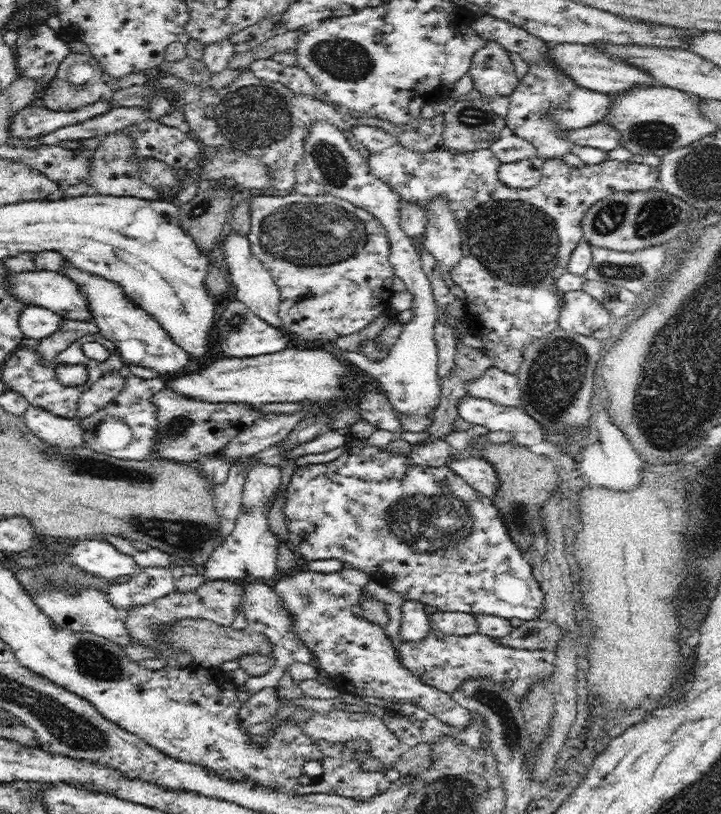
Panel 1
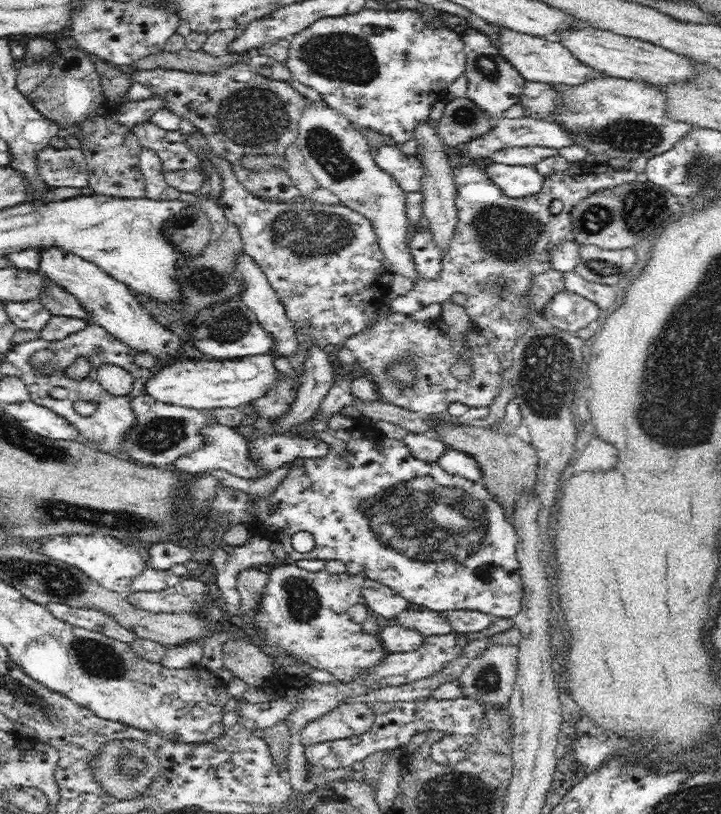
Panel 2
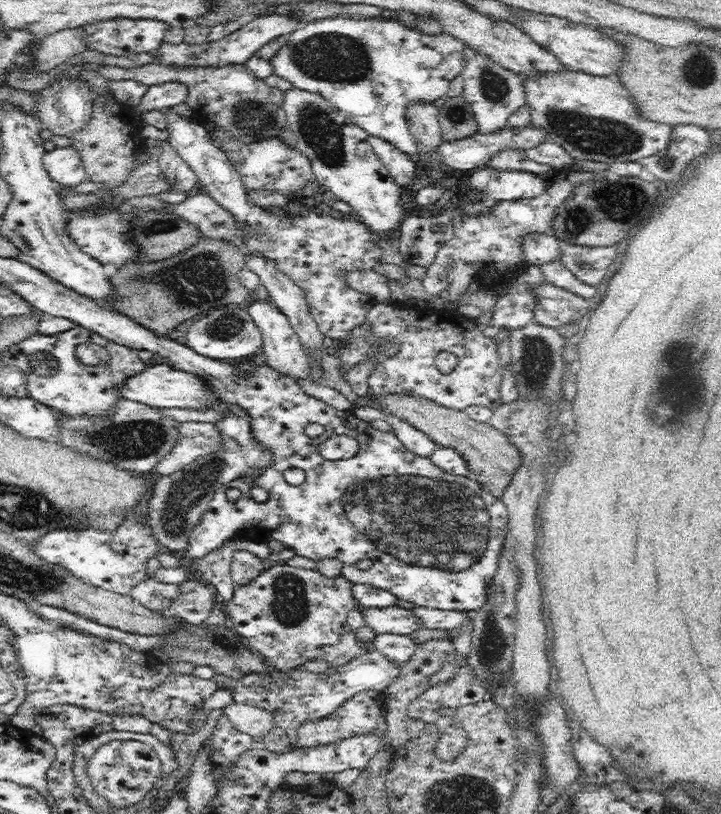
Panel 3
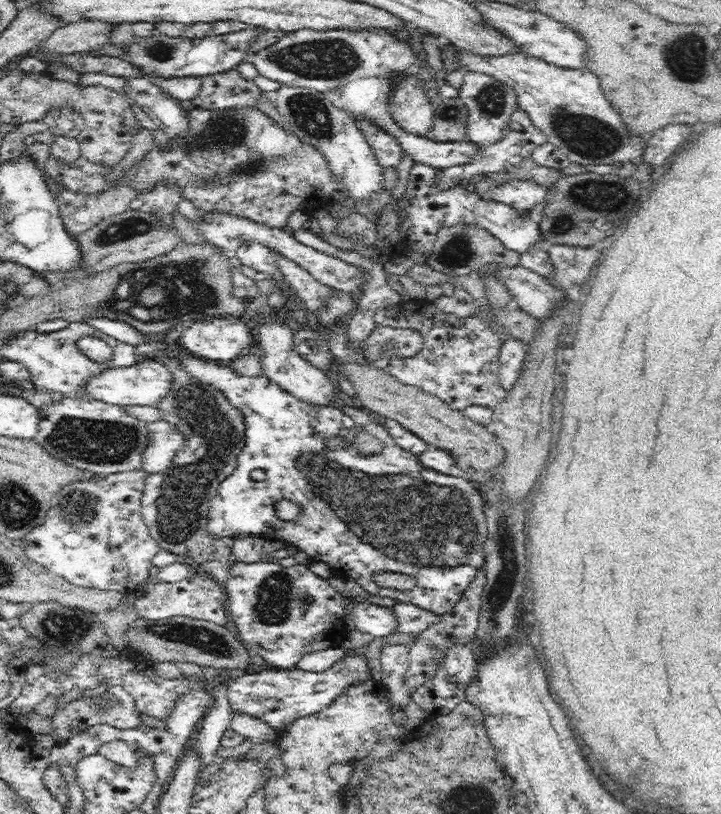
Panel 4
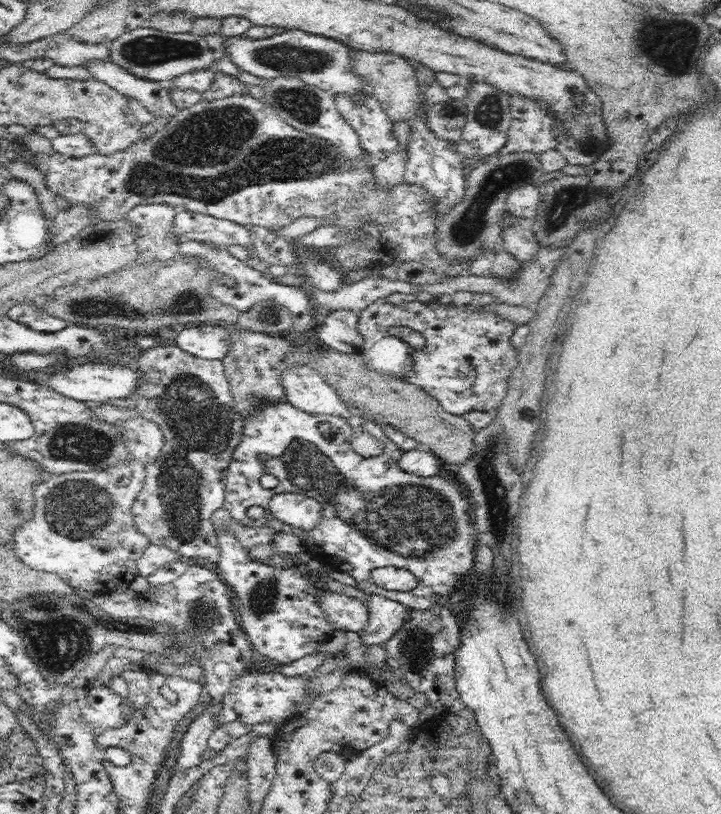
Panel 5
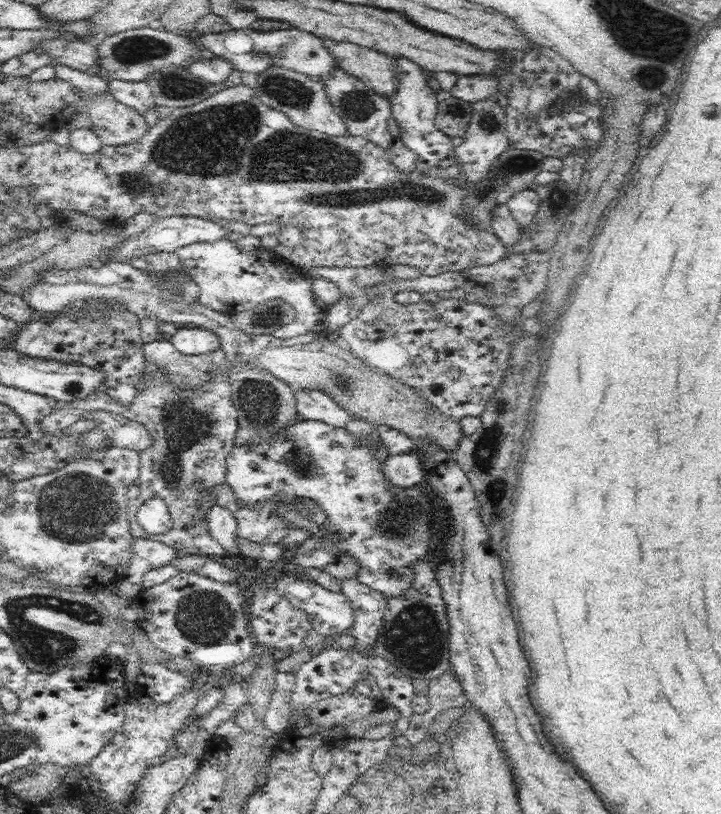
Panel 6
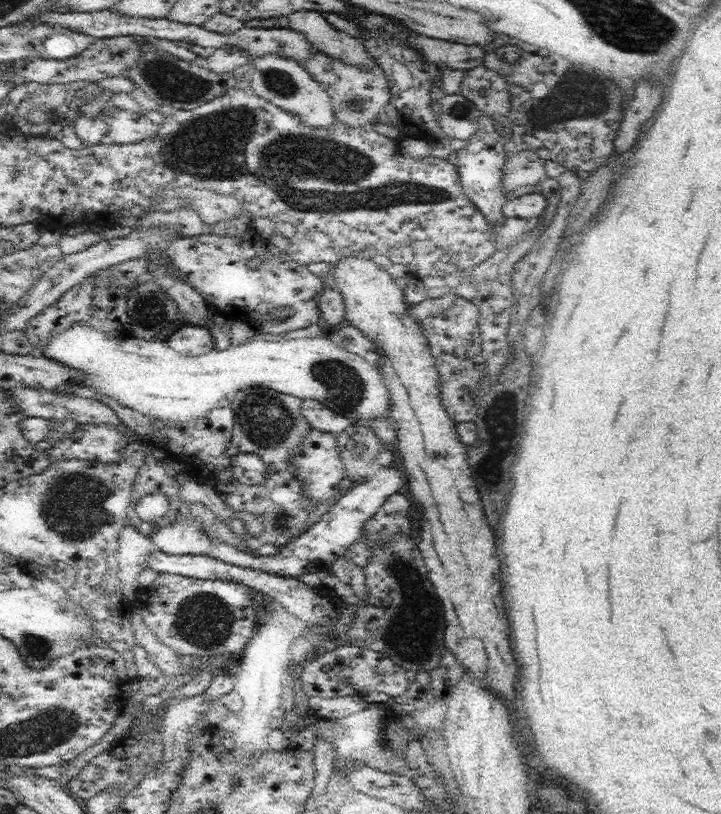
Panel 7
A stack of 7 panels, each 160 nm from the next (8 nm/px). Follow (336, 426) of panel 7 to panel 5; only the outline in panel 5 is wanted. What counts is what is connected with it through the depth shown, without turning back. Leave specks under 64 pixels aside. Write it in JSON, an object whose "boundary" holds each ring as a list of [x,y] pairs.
{"boundary":[[[307,366],[283,368],[281,380],[287,401],[310,415],[329,415],[349,421],[352,410],[330,389],[315,370]]]}

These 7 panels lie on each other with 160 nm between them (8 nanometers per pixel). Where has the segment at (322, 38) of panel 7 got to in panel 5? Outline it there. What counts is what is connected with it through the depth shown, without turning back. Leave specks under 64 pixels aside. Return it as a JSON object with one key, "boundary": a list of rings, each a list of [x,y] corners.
{"boundary":[[[355,50],[351,63],[354,74],[365,84],[371,95],[378,99],[395,125],[401,125],[402,121],[417,113],[423,87],[416,80],[416,68],[413,63],[393,53]]]}

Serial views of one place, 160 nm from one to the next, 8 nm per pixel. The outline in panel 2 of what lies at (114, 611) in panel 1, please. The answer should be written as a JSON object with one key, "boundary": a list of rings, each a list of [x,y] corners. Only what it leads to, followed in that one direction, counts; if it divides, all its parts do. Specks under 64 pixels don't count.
{"boundary":[[[49,604],[50,611],[56,618],[64,622],[90,629],[104,634],[104,636],[116,638],[127,643],[134,642],[137,636],[130,630],[122,628],[113,618],[108,618],[98,610],[86,610],[85,608],[72,608],[66,604]]]}

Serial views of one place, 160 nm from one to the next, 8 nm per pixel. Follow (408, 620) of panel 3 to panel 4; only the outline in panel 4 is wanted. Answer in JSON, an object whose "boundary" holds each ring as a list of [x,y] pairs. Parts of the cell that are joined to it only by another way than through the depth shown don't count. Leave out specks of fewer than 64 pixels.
{"boundary":[[[348,600],[345,613],[354,622],[356,630],[374,637],[392,634],[396,626],[395,616],[392,616],[389,608],[372,602]]]}

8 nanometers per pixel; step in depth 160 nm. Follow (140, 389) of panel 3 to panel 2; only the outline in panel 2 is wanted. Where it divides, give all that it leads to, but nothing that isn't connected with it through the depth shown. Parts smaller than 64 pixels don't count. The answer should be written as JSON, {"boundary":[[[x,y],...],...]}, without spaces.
{"boundary":[[[266,353],[256,356],[249,356],[245,359],[214,359],[214,360],[180,360],[177,359],[175,363],[168,364],[160,368],[158,372],[154,373],[144,384],[144,394],[150,396],[156,403],[170,404],[174,407],[183,407],[188,409],[195,409],[196,411],[212,410],[216,408],[236,408],[241,404],[248,405],[264,396],[266,389],[270,388],[276,379],[288,376],[298,379],[300,383],[300,376],[289,373],[284,374],[278,371],[274,366],[275,355],[273,353]]]}

